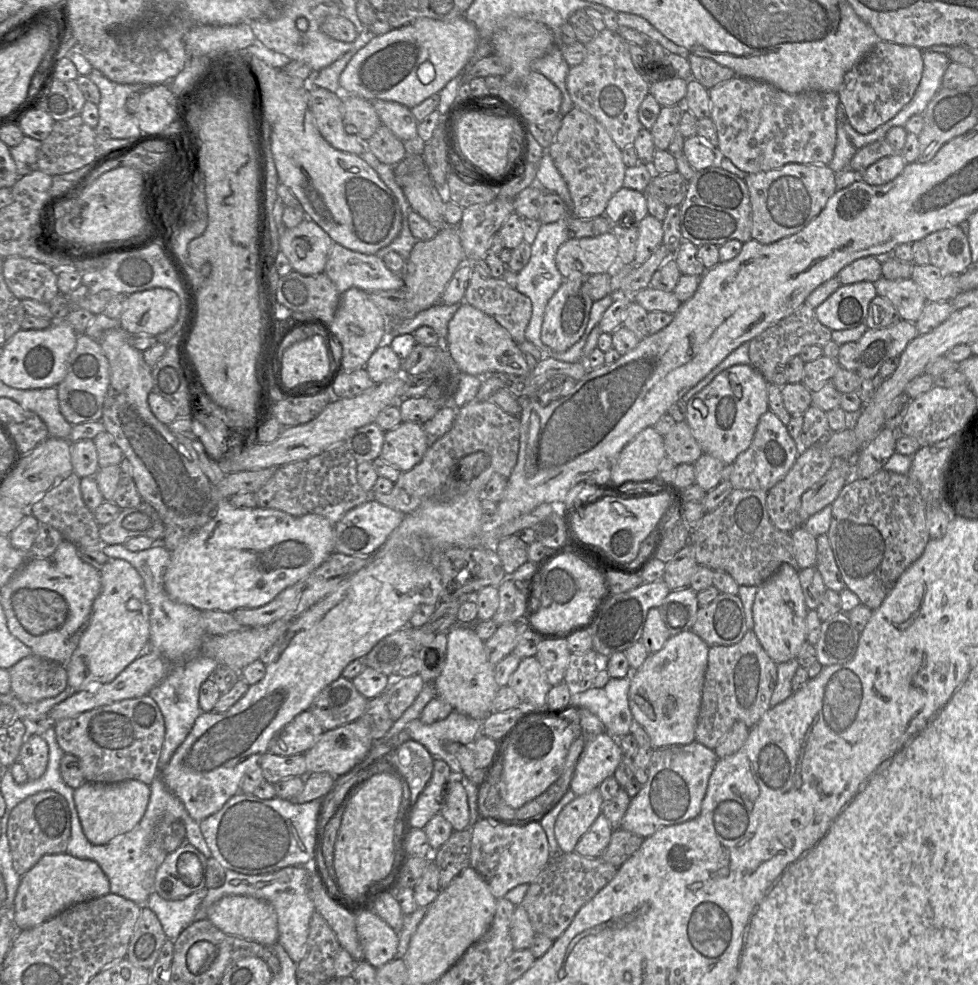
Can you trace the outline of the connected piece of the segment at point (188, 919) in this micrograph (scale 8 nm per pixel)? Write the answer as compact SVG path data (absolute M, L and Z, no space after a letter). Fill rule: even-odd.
M205 888L181 900L166 900L153 891L145 905L158 917L167 939L175 943L182 931L197 921L196 915L207 890Z

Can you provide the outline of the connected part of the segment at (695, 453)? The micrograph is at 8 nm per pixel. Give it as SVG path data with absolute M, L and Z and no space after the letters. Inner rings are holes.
M686 421L676 422L663 436L666 456L678 464L694 464L704 453Z

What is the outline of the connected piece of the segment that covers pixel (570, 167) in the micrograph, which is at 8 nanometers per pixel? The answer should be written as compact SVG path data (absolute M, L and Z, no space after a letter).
M574 107L562 118L552 144L545 149L564 179L572 200L572 215L587 219L605 215L612 196L623 187L626 166L622 150L594 117Z

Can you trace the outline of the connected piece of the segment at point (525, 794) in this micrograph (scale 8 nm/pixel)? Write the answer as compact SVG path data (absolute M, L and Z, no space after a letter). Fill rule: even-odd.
M563 714L524 719L503 745L499 760L502 762L500 796L504 803L518 809L543 794L560 777L573 741L572 724Z

